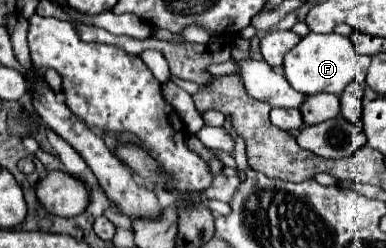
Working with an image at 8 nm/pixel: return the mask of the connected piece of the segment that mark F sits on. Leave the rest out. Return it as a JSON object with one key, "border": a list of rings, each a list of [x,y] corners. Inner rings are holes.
{"border":[[[308,33],[284,57],[284,75],[288,77],[288,83],[304,95],[312,95],[312,93],[342,95],[342,91],[356,77],[358,71],[360,67],[356,63],[354,45],[350,43],[348,37],[338,33],[326,33],[326,35]]]}

